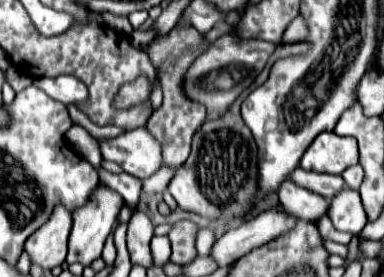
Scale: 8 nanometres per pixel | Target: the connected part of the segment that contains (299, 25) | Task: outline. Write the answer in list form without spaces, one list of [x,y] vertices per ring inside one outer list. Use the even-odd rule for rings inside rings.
[[[302,16],[294,18],[292,24],[286,28],[284,36],[282,36],[282,42],[284,44],[294,44],[294,42],[302,42],[304,38],[308,36],[308,26],[306,26],[306,20]]]

